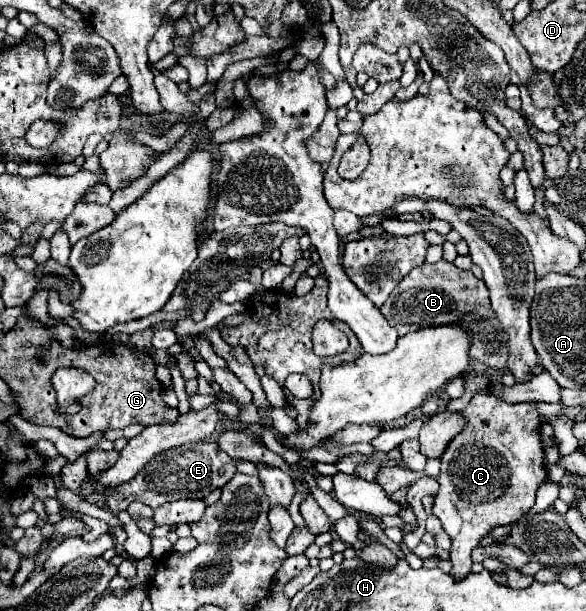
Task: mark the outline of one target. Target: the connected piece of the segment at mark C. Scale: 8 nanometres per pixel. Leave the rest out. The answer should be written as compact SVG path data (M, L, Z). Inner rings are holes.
M483 389L469 401L469 405L463 409L463 415L467 417L465 429L449 443L441 455L441 473L437 477L441 489L433 505L433 515L441 521L445 533L451 537L451 575L455 579L465 577L465 573L471 571L471 551L479 545L481 537L493 527L519 521L521 515L533 507L535 493L541 483L547 481L541 421L531 403L505 403Z

